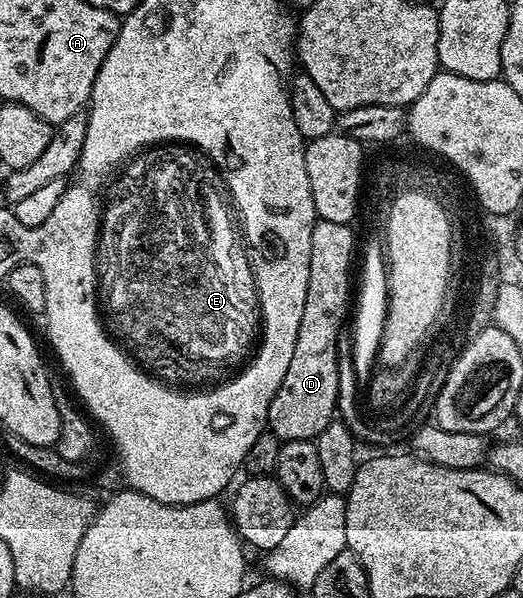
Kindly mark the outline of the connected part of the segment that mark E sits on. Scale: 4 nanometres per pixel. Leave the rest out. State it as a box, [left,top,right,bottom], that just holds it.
[96,144,260,388]

